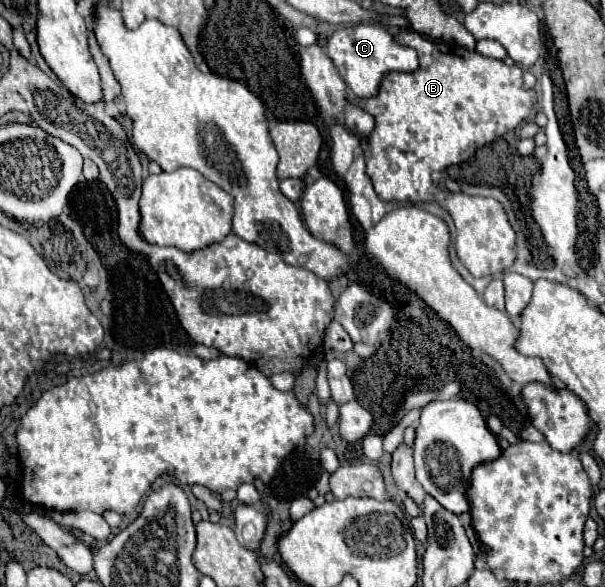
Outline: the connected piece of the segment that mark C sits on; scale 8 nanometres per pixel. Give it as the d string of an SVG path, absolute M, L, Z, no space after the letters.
M358 23L334 31L326 45L328 57L334 61L340 77L352 89L356 97L372 97L380 85L380 79L390 71L416 71L418 57L412 47L398 45L392 35L380 23Z

